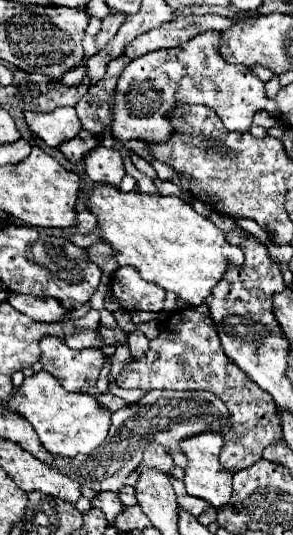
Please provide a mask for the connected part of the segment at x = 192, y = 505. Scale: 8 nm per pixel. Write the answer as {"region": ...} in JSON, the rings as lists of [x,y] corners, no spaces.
{"region":[[[173,480],[173,488],[175,488],[177,502],[181,504],[181,508],[187,510],[187,512],[191,512],[193,516],[199,516],[201,512],[205,512],[207,508],[211,508],[209,502],[205,502],[205,500],[197,500],[197,498],[189,496],[189,494],[185,492],[185,488],[183,488],[183,484],[181,484],[179,480]]]}

